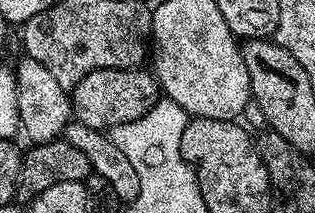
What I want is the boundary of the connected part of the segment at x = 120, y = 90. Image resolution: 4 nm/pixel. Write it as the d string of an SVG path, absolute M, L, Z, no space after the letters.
M146 67L138 68L98 68L75 87L70 89L71 110L78 123L98 128L114 130L117 126L128 124L134 120L142 120L148 110L156 107L161 100L158 81Z

